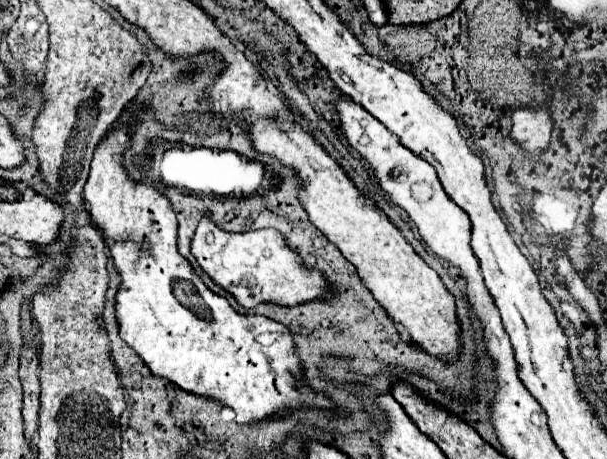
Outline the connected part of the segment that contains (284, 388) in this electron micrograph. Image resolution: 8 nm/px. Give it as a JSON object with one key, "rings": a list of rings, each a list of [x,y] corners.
{"rings":[[[113,129],[95,149],[83,199],[109,249],[119,273],[115,315],[121,339],[159,377],[165,377],[185,391],[221,401],[235,411],[237,423],[259,421],[293,407],[327,407],[323,395],[315,395],[303,383],[301,361],[295,355],[291,333],[281,323],[263,315],[237,313],[223,295],[213,293],[193,271],[191,263],[177,251],[177,219],[171,203],[153,187],[129,179],[123,171],[121,153],[129,145],[127,129]]]}

